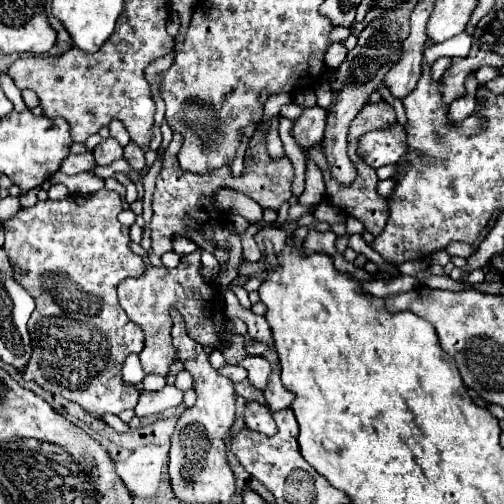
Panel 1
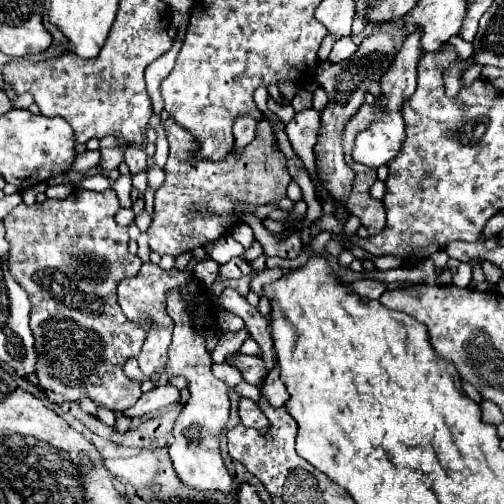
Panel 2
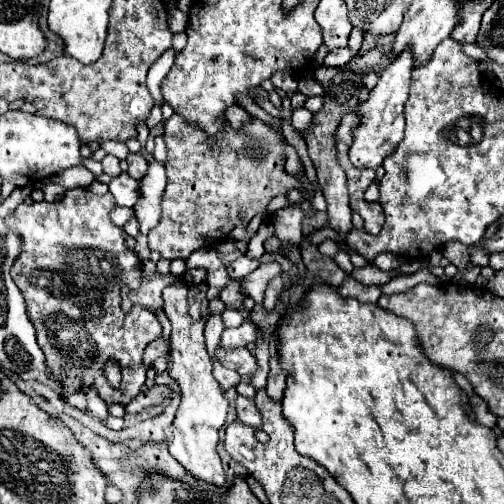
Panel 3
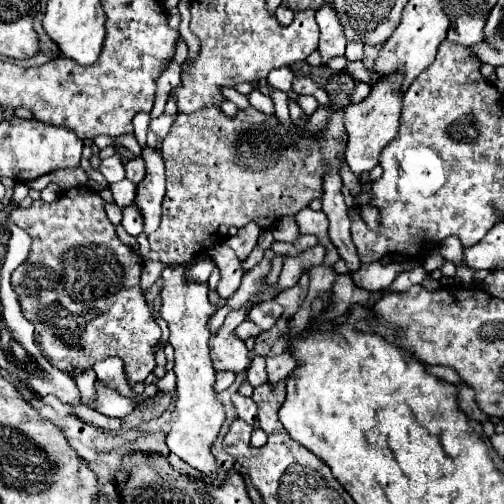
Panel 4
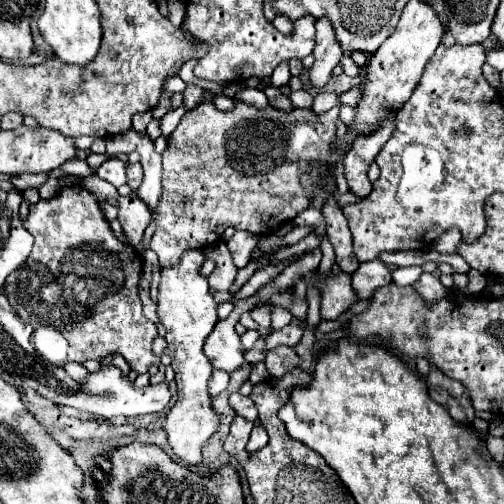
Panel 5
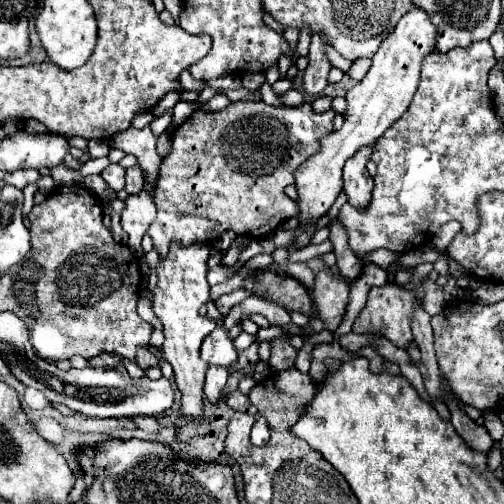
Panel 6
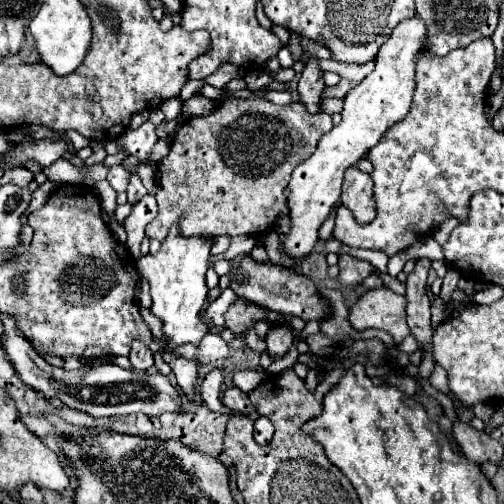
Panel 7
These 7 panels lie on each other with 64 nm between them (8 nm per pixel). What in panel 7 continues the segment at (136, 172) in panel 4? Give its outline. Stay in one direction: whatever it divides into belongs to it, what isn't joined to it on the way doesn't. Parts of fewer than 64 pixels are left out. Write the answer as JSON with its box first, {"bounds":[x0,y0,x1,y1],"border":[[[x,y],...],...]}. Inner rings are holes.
{"bounds":[126,172,146,204],"border":[[[130,172],[126,194],[128,194],[128,202],[130,202],[130,204],[134,204],[136,200],[140,200],[140,198],[146,194],[146,188],[144,188],[144,184],[142,184],[142,180],[138,178],[136,172]]]}

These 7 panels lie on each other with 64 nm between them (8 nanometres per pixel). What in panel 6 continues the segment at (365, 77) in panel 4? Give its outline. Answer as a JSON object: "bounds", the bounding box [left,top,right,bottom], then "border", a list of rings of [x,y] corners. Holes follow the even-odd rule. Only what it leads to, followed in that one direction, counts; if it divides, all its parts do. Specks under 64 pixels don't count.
{"bounds":[325,45,352,73],"border":[[[331,45],[325,48],[326,56],[334,67],[339,68],[344,73],[348,73],[352,62],[342,57]]]}

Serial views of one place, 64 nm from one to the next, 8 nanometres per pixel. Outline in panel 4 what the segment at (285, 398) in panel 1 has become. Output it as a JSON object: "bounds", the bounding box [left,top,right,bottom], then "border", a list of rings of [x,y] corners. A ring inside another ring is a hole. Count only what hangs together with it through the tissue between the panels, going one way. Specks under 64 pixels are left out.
{"bounds":[266,350,296,386],"border":[[[286,350],[284,354],[280,354],[280,356],[268,356],[268,358],[266,358],[268,384],[276,386],[278,382],[286,380],[288,374],[294,370],[294,366],[296,366],[296,362],[294,362],[294,358],[290,356],[288,350]]]}

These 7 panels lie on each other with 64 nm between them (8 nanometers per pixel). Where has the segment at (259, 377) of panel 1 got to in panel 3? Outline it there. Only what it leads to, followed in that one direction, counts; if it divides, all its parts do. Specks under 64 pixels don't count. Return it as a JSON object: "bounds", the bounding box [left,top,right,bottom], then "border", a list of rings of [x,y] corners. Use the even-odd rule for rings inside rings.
{"bounds":[216,348,258,380],"border":[[[216,348],[216,358],[226,366],[226,368],[232,368],[236,370],[242,380],[248,380],[256,374],[258,370],[258,362],[254,358],[254,354],[250,354],[246,348],[238,348],[238,350],[232,350],[232,352],[226,352],[226,350],[220,350]]]}

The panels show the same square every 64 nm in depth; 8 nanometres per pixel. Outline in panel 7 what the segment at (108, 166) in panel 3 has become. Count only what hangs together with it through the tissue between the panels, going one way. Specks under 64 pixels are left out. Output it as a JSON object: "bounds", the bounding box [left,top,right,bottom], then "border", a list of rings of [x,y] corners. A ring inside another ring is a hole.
{"bounds":[106,166,128,192],"border":[[[110,166],[106,180],[110,182],[110,186],[116,192],[124,192],[126,190],[126,184],[128,184],[128,170],[124,170],[122,166]]]}

